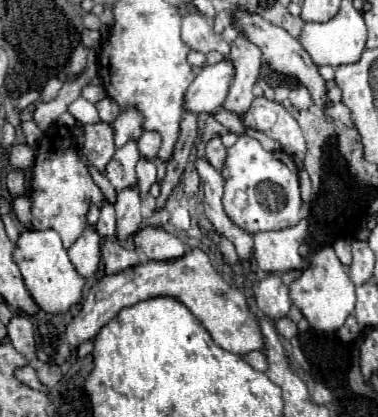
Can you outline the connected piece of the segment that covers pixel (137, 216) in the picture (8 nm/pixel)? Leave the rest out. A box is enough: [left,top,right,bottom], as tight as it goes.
[115,188,141,242]

